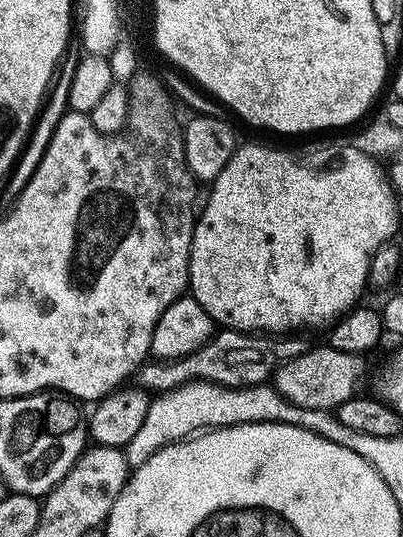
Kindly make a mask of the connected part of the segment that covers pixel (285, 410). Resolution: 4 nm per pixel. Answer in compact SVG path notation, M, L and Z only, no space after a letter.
M187 382L176 390L168 390L152 397L149 412L140 430L125 447L128 467L145 464L161 448L173 442L182 442L200 432L221 426L240 426L250 422L279 422L283 426L300 426L325 440L333 440L343 446L343 438L351 431L339 422L339 417L330 410L301 408L281 396L274 385L219 386L215 382Z

